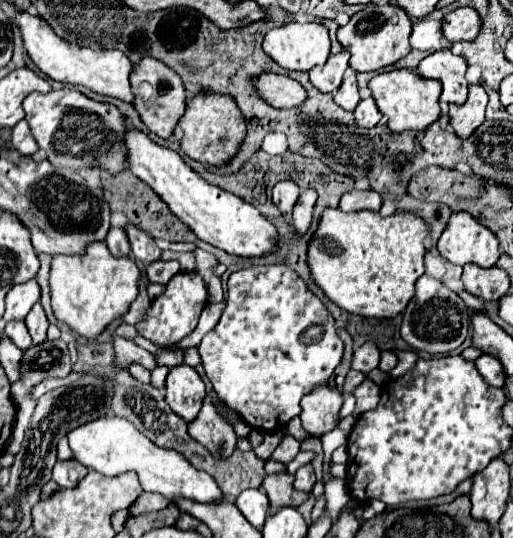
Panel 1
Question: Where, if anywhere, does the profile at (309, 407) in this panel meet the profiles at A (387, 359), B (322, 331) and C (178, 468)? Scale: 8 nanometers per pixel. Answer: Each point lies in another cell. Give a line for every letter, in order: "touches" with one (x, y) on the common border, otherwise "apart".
A: apart
B: touches (310, 392)
C: apart

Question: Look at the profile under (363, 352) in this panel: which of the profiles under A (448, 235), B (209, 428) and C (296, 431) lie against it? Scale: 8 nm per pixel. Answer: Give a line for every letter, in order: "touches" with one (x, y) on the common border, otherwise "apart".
A: apart
B: apart
C: apart

